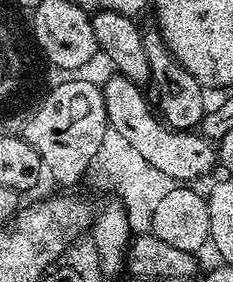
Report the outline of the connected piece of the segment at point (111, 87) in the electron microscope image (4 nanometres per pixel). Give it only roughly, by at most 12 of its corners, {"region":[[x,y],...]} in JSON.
{"region":[[101,84],[107,124],[173,181],[216,167],[216,147],[171,131],[143,88]]}

